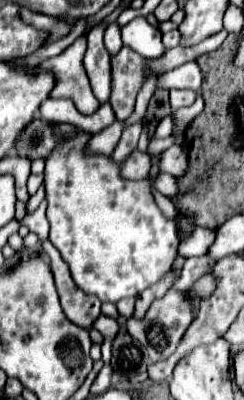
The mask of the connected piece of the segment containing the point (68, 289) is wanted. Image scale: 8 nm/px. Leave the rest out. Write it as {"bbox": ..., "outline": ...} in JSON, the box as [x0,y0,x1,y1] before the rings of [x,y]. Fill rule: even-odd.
{"bbox":[42,241,100,329],"outline":[[[50,241],[42,243],[44,253],[50,261],[50,269],[60,293],[60,301],[64,307],[64,313],[70,321],[74,321],[76,325],[82,325],[86,329],[92,327],[92,323],[98,319],[100,315],[100,301],[98,297],[90,297],[86,293],[82,293],[82,289],[78,289],[70,277],[68,265],[62,261],[60,253],[56,251],[56,247]]]}

